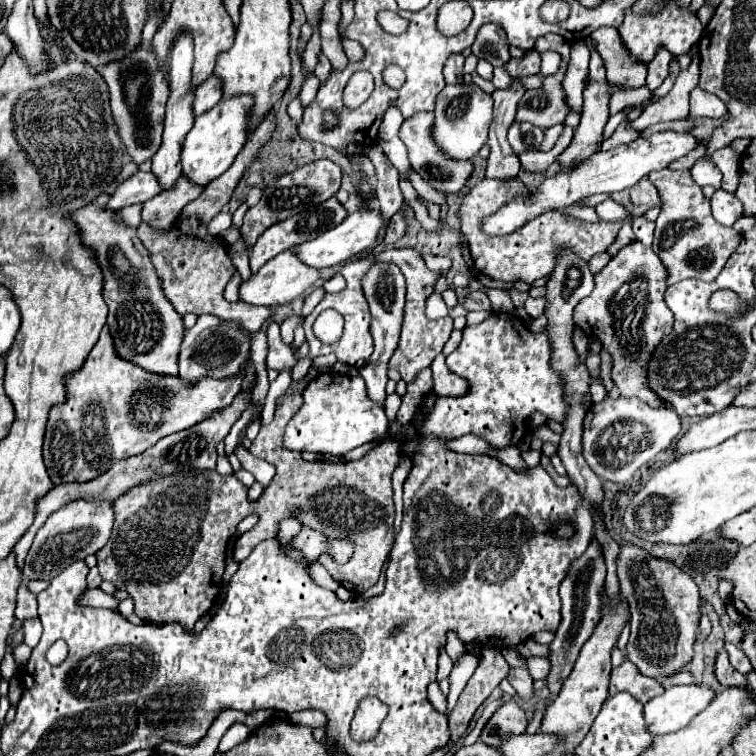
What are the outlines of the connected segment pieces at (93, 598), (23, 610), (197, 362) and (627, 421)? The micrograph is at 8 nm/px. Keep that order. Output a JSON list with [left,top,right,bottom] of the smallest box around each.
[[81,589,121,609],[15,585,37,621],[179,315,249,381],[583,397,681,483]]

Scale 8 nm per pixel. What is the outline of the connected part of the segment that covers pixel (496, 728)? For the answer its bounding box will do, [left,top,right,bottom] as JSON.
[481,703,529,749]

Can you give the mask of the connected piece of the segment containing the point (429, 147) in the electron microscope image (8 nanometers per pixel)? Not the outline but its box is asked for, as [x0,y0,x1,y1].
[399,111,473,193]

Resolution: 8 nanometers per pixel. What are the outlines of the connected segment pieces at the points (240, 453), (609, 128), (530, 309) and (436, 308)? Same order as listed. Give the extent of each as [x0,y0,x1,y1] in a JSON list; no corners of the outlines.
[[235,445,275,485],[603,106,637,141],[525,297,545,317],[425,293,449,319]]

